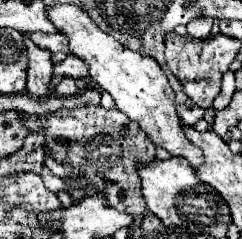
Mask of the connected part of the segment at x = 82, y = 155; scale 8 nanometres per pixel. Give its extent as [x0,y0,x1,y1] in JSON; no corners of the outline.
[20,106,156,218]

